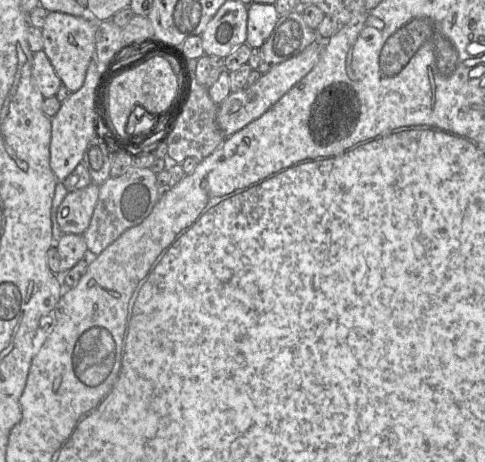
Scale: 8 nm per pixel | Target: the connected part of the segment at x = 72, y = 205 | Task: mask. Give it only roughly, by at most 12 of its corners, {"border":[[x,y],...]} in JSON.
{"border":[[99,185],[69,191],[56,213],[63,234],[88,228]]}

